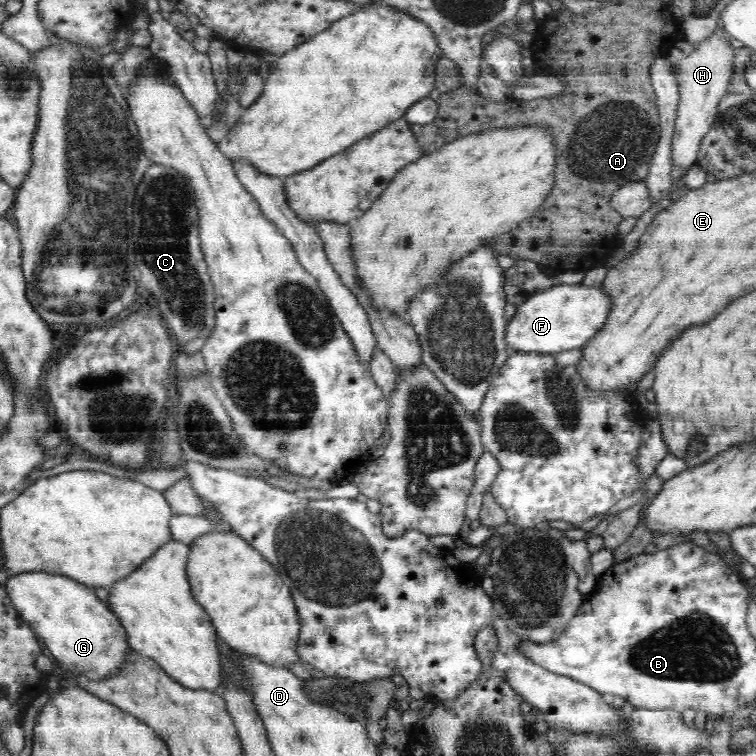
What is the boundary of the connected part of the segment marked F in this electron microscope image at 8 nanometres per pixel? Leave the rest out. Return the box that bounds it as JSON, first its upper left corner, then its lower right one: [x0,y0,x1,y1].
[506,284,612,355]

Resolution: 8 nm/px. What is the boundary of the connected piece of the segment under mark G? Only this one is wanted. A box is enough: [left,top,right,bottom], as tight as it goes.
[5,571,130,680]

